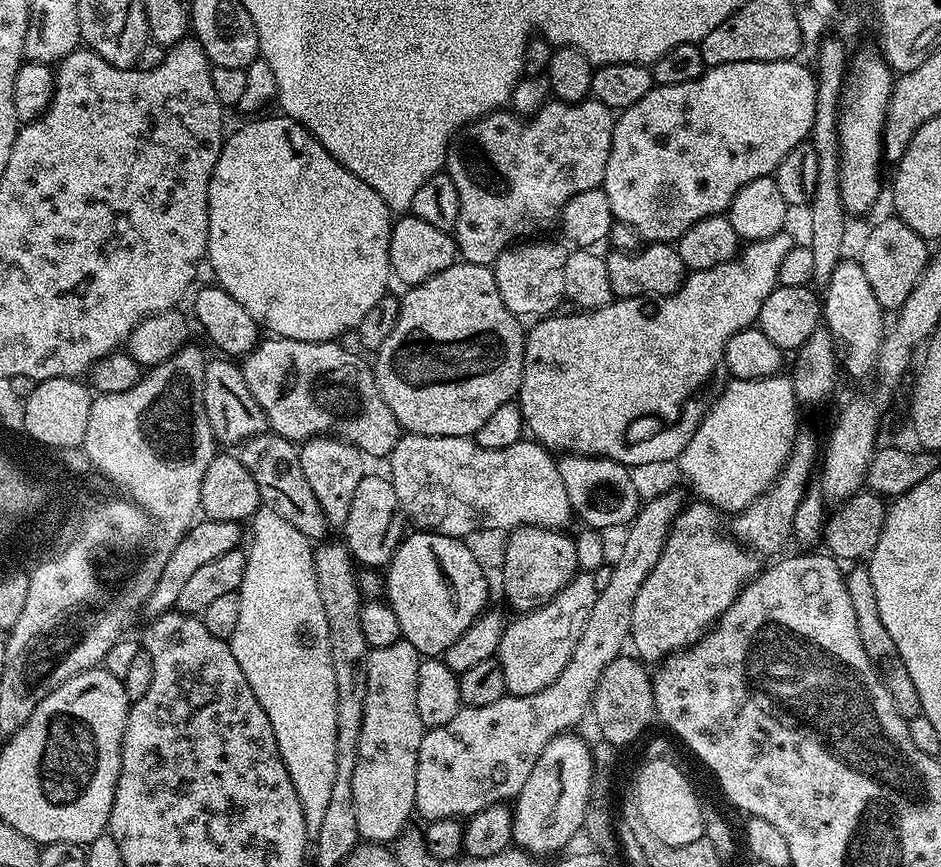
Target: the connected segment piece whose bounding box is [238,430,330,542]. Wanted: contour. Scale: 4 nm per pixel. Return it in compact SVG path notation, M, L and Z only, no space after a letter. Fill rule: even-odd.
M265 430L259 436L252 436L239 445L238 455L242 466L250 470L250 478L254 478L260 491L260 499L267 507L282 514L282 518L286 518L286 522L290 522L294 530L307 536L309 541L323 542L329 539L326 514L322 514L322 506L318 506L318 498L314 498L314 490L310 490L310 482L306 482L300 450L293 441Z

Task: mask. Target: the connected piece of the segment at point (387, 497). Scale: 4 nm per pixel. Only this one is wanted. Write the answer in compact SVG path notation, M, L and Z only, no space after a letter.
M366 474L362 482L358 482L358 491L350 502L350 514L346 514L342 540L348 545L357 565L368 570L380 570L392 559L393 552L405 535L404 524L406 525L406 520L400 510L398 494L394 494L391 479L384 474Z

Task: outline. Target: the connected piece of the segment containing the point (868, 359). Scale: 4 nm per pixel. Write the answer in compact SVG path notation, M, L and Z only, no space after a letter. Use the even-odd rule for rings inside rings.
M840 259L834 266L834 274L830 274L830 282L825 285L822 294L822 320L842 345L843 371L845 368L854 379L864 380L876 372L876 360L880 356L886 331L886 312L874 298L874 289L870 287L866 274L862 274L859 259L848 259Z

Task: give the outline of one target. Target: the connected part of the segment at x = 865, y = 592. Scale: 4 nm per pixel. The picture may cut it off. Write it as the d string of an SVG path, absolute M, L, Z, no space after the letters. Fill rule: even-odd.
M852 566L847 569L844 581L846 594L850 594L850 606L854 606L854 622L858 622L858 638L862 638L862 650L866 650L866 658L880 675L882 686L894 698L894 707L906 721L918 718L922 714L922 698L918 698L918 689L914 686L914 678L910 678L910 670L906 670L906 662L902 662L902 654L898 654L898 646L894 638L886 630L882 622L882 614L878 614L878 597L874 594L874 581L870 579L867 566Z

